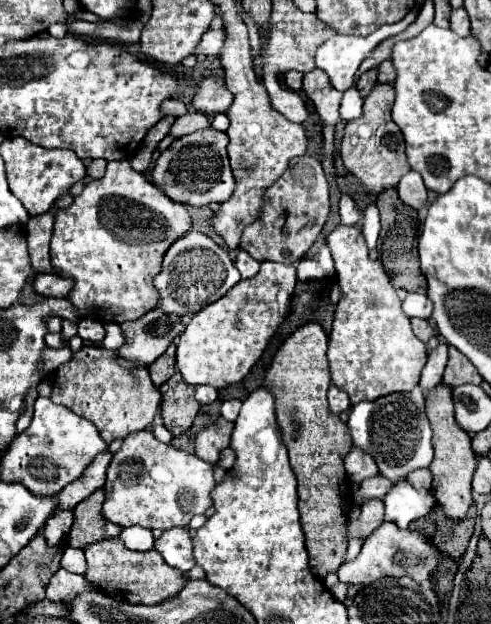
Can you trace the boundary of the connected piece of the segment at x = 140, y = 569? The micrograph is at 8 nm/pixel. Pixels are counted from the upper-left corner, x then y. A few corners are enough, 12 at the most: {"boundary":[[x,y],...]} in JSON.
{"boundary":[[117,537],[85,547],[85,579],[125,603],[155,605],[187,577],[159,551]]}

